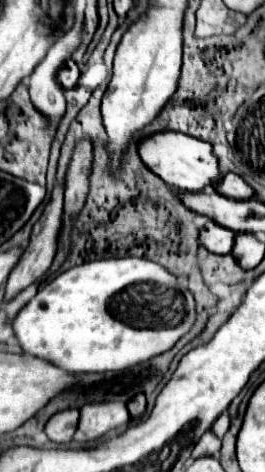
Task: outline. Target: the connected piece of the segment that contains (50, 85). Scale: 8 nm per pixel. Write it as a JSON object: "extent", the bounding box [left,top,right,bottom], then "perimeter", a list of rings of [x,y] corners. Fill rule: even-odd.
{"extent":[29,24,83,128],"perimeter":[[[75,24],[65,36],[61,36],[51,46],[45,60],[33,70],[33,74],[29,78],[29,94],[31,94],[33,106],[41,114],[45,114],[45,118],[49,122],[53,122],[55,128],[59,126],[59,122],[61,122],[61,118],[65,114],[63,88],[57,84],[55,76],[57,76],[57,70],[61,68],[61,64],[69,58],[67,52],[75,50],[79,46],[81,30],[83,30],[83,26]]]}

